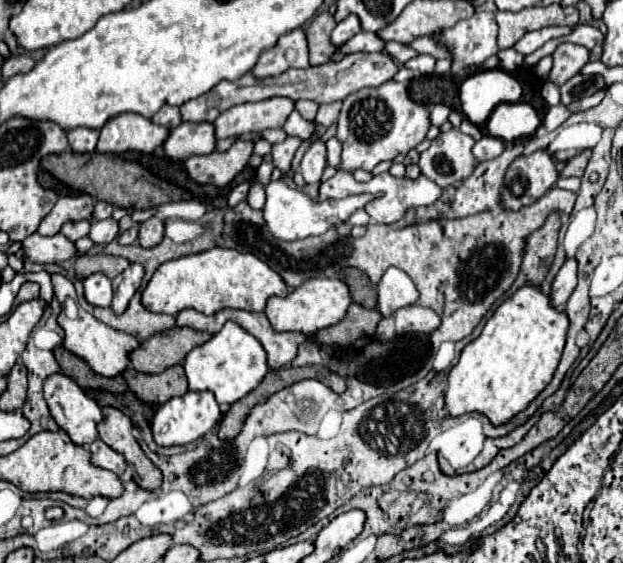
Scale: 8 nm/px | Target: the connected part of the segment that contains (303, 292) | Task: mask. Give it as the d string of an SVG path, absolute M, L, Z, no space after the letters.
M309 278L303 286L291 290L285 298L273 296L267 300L265 316L277 332L301 332L313 336L317 330L339 322L351 304L351 294L345 282L337 278Z

